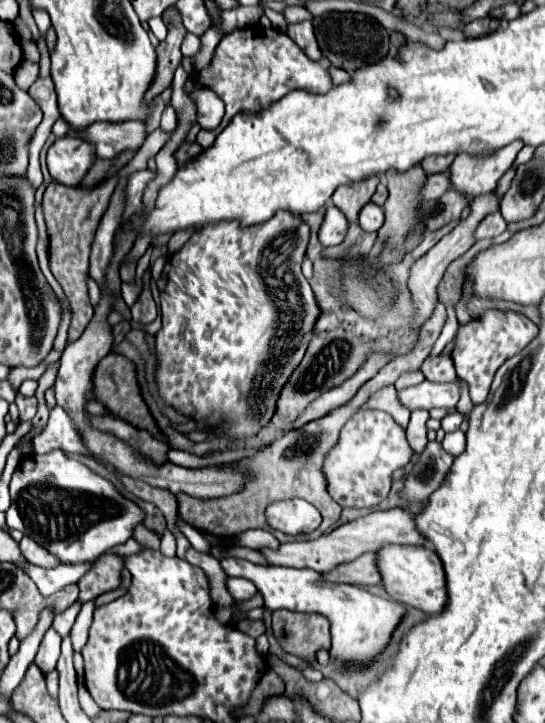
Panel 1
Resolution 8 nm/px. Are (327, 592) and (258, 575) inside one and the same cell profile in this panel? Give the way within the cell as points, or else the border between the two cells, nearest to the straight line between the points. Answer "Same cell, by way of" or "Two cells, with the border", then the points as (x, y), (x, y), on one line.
Same cell, by way of (277, 584), (268, 581)

